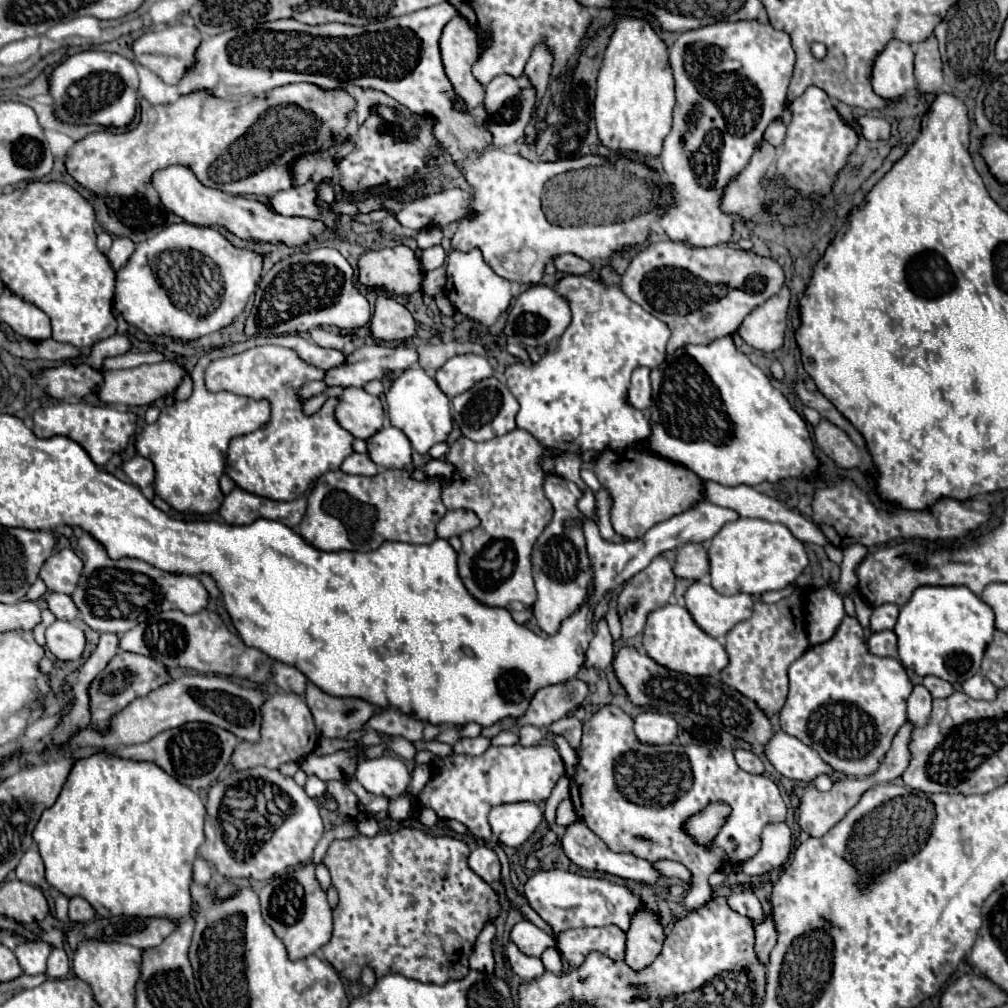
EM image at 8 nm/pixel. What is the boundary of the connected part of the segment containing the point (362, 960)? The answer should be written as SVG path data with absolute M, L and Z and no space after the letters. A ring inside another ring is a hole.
M402 828L394 834L390 832L380 832L374 838L368 836L356 836L350 840L334 840L328 850L326 856L322 858L322 864L330 870L332 876L332 886L338 890L340 902L334 910L334 932L332 932L332 940L322 948L324 958L348 980L358 980L360 978L360 970L364 966L372 966L376 970L376 976L384 976L388 972L396 972L402 974L406 978L414 978L420 982L432 982L432 984L444 984L448 980L456 980L456 978L464 978L468 974L468 956L472 954L472 946L476 942L478 932L482 930L484 922L488 918L498 916L500 912L500 904L498 904L498 896L494 892L494 888L490 888L490 884L486 884L480 876L476 876L470 868L468 868L468 846L462 840L456 838L446 838L446 836L428 836L420 830L412 830L412 828Z

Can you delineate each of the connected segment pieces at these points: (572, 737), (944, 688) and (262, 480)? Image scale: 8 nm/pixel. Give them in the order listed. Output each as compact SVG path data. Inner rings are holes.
M568 714L566 718L560 718L560 720L552 722L546 730L556 734L556 736L564 736L568 740L568 744L576 750L578 744L580 744L580 736L582 736L582 720Z
M926 676L926 678L922 680L922 684L930 690L930 694L932 694L934 698L948 698L948 696L954 692L952 684L946 682L946 680L942 680L942 678L938 678L938 676Z
M256 346L236 356L210 362L206 368L206 388L210 392L230 390L254 400L268 400L272 408L272 418L264 428L230 440L226 474L240 488L270 500L296 500L318 476L326 474L330 468L340 468L344 458L354 452L354 436L338 424L334 414L340 402L338 396L328 398L322 408L310 416L302 410L304 400L298 396L298 390L306 382L322 378L322 368L306 364L294 350L282 346Z

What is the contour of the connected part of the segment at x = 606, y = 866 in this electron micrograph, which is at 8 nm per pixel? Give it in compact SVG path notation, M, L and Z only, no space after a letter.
M574 822L566 828L566 832L562 836L562 850L578 868L582 868L586 872L606 872L606 874L612 874L612 876L618 876L618 878L624 878L624 880L632 880L632 882L642 882L642 884L648 884L648 886L654 886L660 878L660 872L654 868L652 862L638 858L630 852L612 852L582 822Z

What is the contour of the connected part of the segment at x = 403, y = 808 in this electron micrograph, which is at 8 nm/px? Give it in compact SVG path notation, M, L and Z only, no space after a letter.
M404 794L398 800L392 800L388 814L394 820L406 820L408 816L414 814L414 798L410 798L410 794Z

